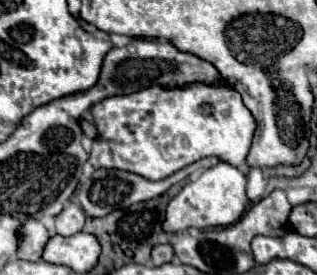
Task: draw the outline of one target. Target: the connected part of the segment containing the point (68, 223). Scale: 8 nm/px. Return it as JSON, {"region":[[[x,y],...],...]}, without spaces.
{"region":[[[67,203],[65,209],[55,217],[57,221],[57,233],[59,235],[75,235],[79,231],[83,231],[83,225],[85,225],[85,213],[83,209],[77,205],[77,203]]]}

